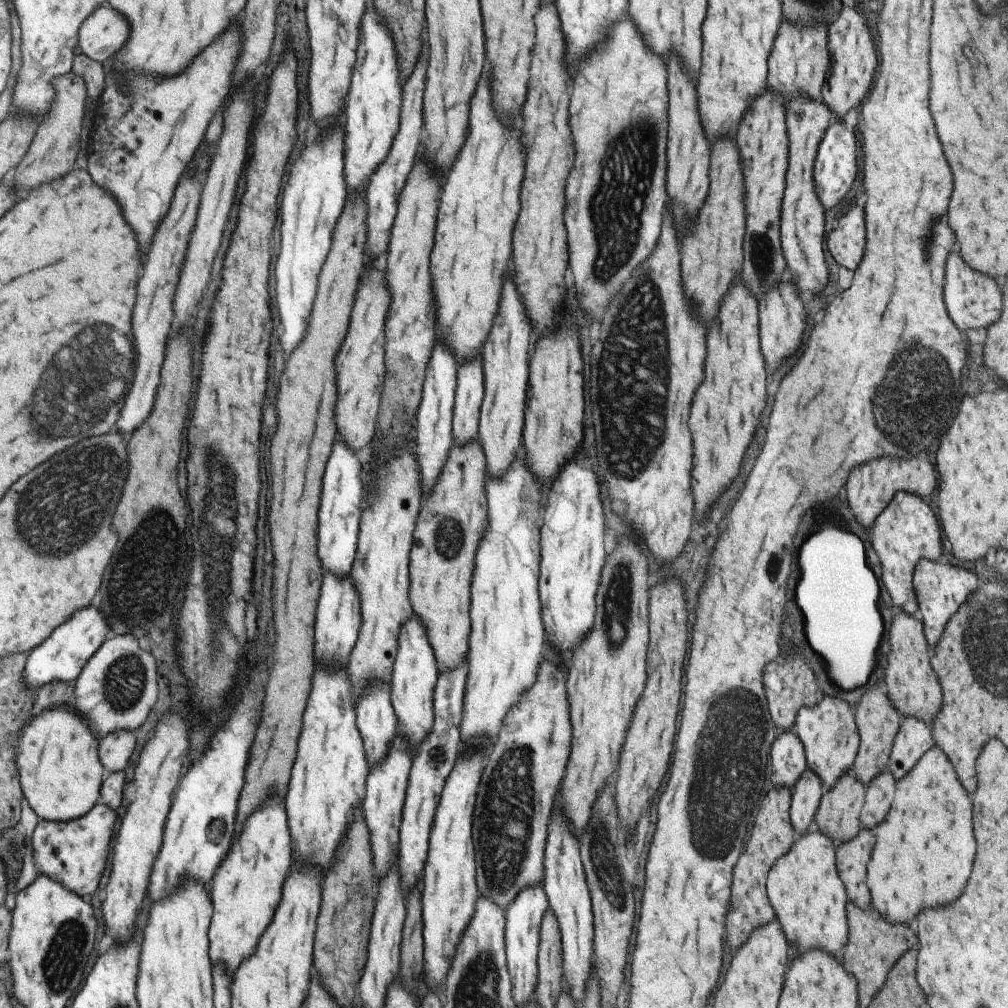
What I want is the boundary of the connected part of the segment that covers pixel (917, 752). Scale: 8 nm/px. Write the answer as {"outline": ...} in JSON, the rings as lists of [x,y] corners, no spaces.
{"outline":[[[916,718],[901,719],[886,769],[896,781],[903,778],[915,766],[917,760],[933,746],[929,730],[927,724]]]}

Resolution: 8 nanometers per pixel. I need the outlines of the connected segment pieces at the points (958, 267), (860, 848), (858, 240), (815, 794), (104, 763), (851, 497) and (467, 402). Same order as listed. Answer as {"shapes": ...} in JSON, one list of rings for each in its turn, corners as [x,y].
{"shapes":[[[[951,254],[945,264],[945,284],[943,284],[943,304],[947,308],[947,314],[951,322],[959,330],[977,330],[977,328],[987,328],[989,324],[999,318],[999,308],[1001,308],[1001,294],[991,278],[981,276],[979,272],[973,272],[967,268],[959,256]]],[[[859,828],[847,842],[835,845],[836,871],[847,898],[859,910],[870,907],[870,892],[866,885],[866,864],[875,839],[873,832]]],[[[851,208],[837,220],[837,228],[828,233],[825,242],[833,260],[851,272],[857,268],[863,254],[863,224],[863,212],[859,208]]],[[[806,768],[790,793],[791,800],[788,810],[790,825],[795,836],[799,838],[813,827],[814,812],[822,797],[823,788],[817,775]]],[[[115,730],[103,736],[97,746],[97,758],[103,770],[121,772],[126,768],[135,746],[135,738],[131,733],[127,730]]],[[[919,454],[917,457],[910,459],[894,459],[891,457],[879,458],[873,460],[865,466],[853,468],[849,472],[849,480],[845,484],[845,500],[847,504],[851,504],[851,514],[857,520],[859,526],[863,526],[865,530],[871,528],[873,521],[878,514],[891,502],[893,495],[899,491],[905,491],[910,495],[915,495],[920,499],[927,500],[929,494],[933,492],[935,484],[935,472],[933,466],[929,462],[923,462],[925,456]]],[[[479,358],[457,368],[457,388],[452,404],[452,446],[465,446],[477,438],[479,404],[483,394],[483,376]]]]}

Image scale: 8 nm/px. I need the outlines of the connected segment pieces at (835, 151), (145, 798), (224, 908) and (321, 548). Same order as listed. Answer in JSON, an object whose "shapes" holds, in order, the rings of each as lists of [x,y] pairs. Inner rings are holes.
{"shapes":[[[[835,122],[833,126],[828,126],[823,133],[823,138],[819,141],[813,161],[812,173],[815,194],[824,210],[833,208],[835,204],[841,202],[847,196],[847,192],[851,188],[851,182],[857,176],[857,166],[855,166],[855,138],[853,138],[851,132],[847,132],[843,128],[841,122]]],[[[165,714],[161,722],[157,724],[153,736],[139,752],[138,761],[135,764],[134,774],[131,782],[135,786],[135,800],[133,804],[126,807],[124,812],[115,846],[113,846],[113,866],[111,876],[105,886],[105,900],[103,900],[103,920],[105,926],[115,932],[115,938],[119,942],[127,940],[131,936],[131,926],[137,916],[139,906],[143,904],[145,886],[149,880],[151,864],[157,856],[157,850],[161,846],[161,828],[165,822],[165,816],[169,812],[169,794],[173,792],[173,786],[177,784],[181,776],[183,756],[187,754],[187,732],[185,724],[177,714]]],[[[277,796],[269,798],[269,804],[261,806],[244,822],[231,852],[211,878],[213,916],[209,924],[209,960],[211,964],[223,964],[229,976],[237,970],[241,960],[255,952],[259,936],[275,914],[281,886],[291,866],[285,810]]],[[[335,442],[325,464],[317,510],[317,558],[323,570],[339,576],[339,579],[348,576],[355,556],[363,492],[361,456],[343,442]]]]}

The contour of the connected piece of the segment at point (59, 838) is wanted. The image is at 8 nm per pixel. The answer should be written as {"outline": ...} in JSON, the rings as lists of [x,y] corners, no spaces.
{"outline":[[[99,801],[83,817],[69,822],[38,820],[30,840],[37,874],[51,878],[79,898],[91,894],[99,886],[99,878],[107,862],[115,816],[115,811]]]}

